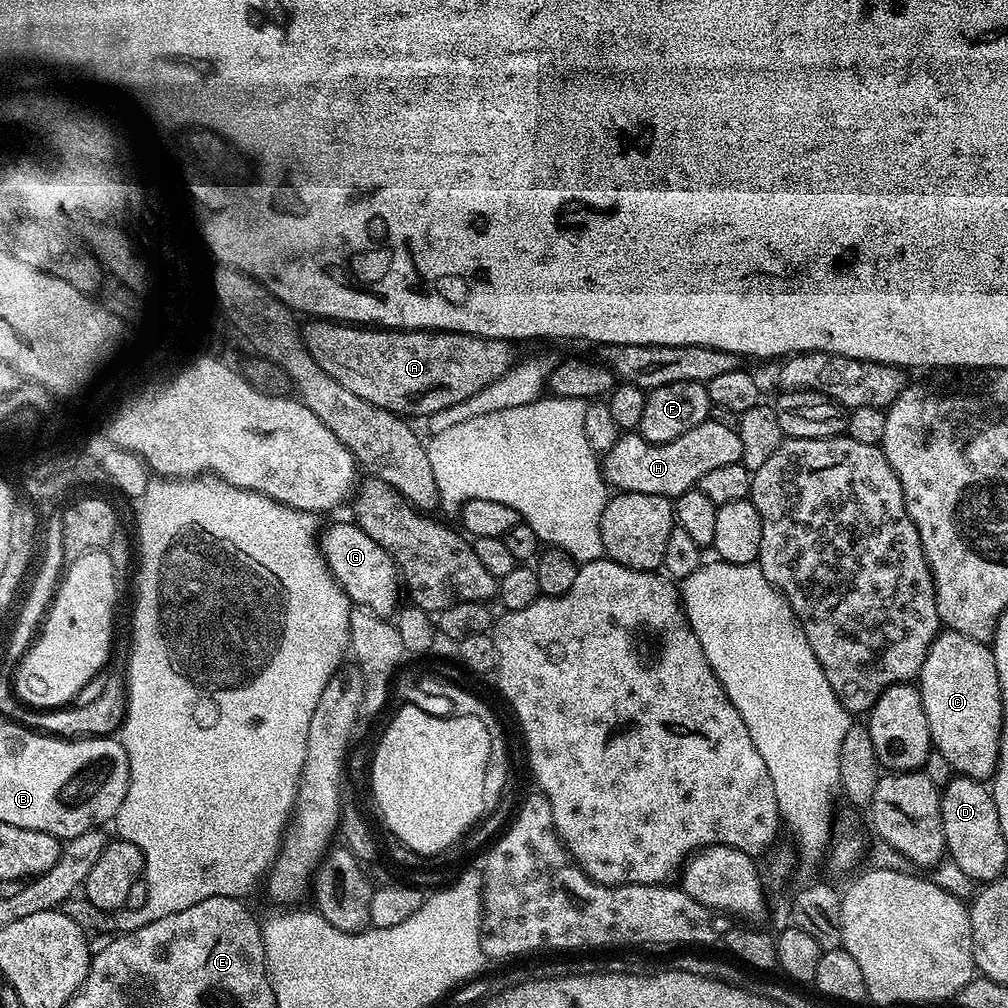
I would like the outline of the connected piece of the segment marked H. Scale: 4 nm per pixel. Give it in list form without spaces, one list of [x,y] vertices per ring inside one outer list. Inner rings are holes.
[[[709,418],[694,430],[686,430],[669,444],[651,444],[639,434],[624,434],[602,460],[605,480],[613,489],[638,494],[658,494],[675,498],[697,487],[700,479],[718,466],[739,464],[742,458],[742,438],[735,427]]]

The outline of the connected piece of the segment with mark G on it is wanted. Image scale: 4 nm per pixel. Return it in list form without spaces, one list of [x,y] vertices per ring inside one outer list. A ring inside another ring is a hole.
[[[355,522],[332,524],[329,528],[327,525],[319,537],[319,542],[328,569],[343,586],[353,605],[370,608],[378,616],[385,618],[391,617],[397,611],[401,603],[400,592],[402,596],[401,572],[391,554],[382,546],[378,546],[378,542],[374,542],[374,538],[366,534],[366,530],[359,528]]]

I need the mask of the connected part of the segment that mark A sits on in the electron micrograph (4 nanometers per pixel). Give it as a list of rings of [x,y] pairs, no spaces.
[[[323,318],[313,319],[312,324],[305,323],[302,331],[304,333],[304,345],[308,347],[308,352],[314,358],[317,368],[326,370],[326,374],[330,374],[330,378],[334,378],[334,382],[342,382],[342,386],[346,386],[346,390],[350,390],[350,394],[358,394],[358,398],[362,398],[366,402],[370,402],[379,408],[385,408],[394,413],[399,413],[405,418],[413,418],[412,416],[421,416],[427,418],[435,412],[446,410],[447,407],[455,406],[460,402],[470,398],[486,390],[487,387],[494,382],[498,382],[518,363],[516,357],[517,345],[511,340],[499,340],[498,338],[486,338],[485,336],[471,336],[465,332],[410,332],[407,330],[385,330],[375,326],[353,326],[347,322],[337,322],[334,320],[325,320]]]

